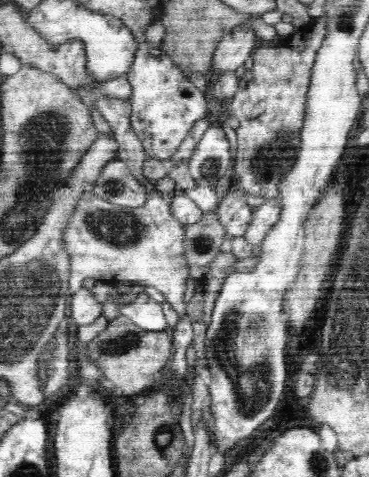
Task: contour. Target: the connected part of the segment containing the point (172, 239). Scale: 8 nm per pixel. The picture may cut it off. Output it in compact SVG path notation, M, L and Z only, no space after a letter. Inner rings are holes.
M157 190L148 192L148 200L142 207L122 208L87 191L61 231L64 250L70 260L70 294L82 288L86 278L110 284L130 282L133 286L154 286L180 318L186 316L186 290L191 276L184 258L186 224L171 212L175 193L163 197Z

